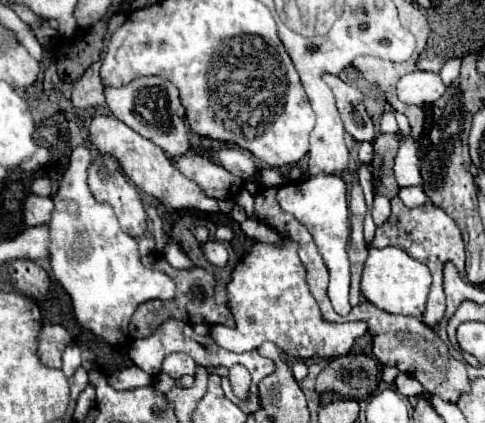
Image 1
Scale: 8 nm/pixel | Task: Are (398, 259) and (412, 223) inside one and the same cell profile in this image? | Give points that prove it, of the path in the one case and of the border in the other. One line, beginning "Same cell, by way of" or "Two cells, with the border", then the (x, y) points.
Two cells, with the border (370, 247), (385, 248), (387, 245), (397, 246), (403, 248), (412, 258), (428, 266), (431, 272), (432, 283), (426, 302), (426, 309), (421, 319)

